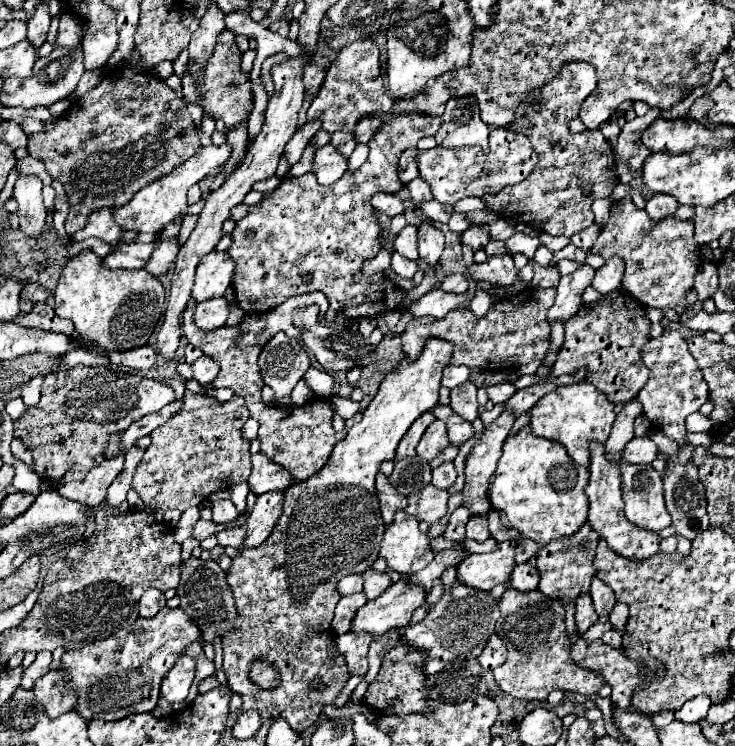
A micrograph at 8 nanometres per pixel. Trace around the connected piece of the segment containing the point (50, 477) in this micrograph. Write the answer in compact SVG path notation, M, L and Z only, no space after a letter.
M76 365L50 373L44 379L40 403L30 407L26 415L14 423L14 435L32 451L38 477L52 487L60 487L66 481L84 479L92 467L106 461L104 447L110 435L126 431L130 423L160 411L174 399L174 389L162 381L122 369Z

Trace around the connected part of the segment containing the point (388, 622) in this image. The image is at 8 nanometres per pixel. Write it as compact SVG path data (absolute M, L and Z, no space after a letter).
M400 579L384 595L368 601L358 609L350 631L368 631L382 635L388 629L402 629L410 623L412 613L426 601L420 585L408 585L408 579Z

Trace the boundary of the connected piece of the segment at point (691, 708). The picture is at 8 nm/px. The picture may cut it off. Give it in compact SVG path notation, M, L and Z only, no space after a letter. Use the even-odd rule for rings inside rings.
M700 695L700 697L694 697L692 701L688 701L680 711L676 711L674 717L678 721L684 721L684 723L696 723L696 721L702 721L706 717L710 705L712 705L712 701L704 695Z

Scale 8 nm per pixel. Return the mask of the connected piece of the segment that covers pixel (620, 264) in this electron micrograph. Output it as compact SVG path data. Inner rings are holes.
M610 257L610 259L596 271L596 275L594 275L594 279L592 279L592 287L594 287L598 293L606 295L606 293L610 293L610 291L614 291L614 289L620 287L622 275L624 275L624 261L622 261L620 257Z

